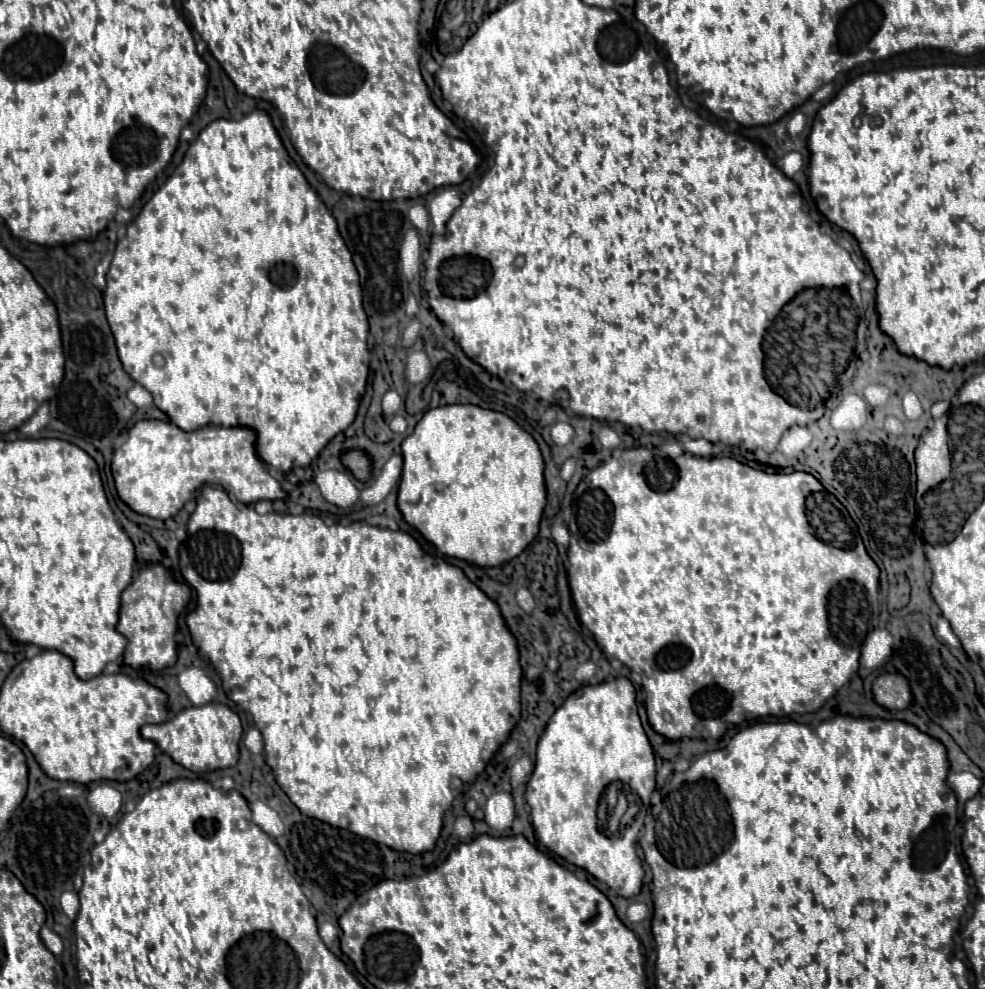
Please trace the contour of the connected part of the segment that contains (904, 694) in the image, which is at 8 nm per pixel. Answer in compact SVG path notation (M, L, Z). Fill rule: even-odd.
M898 672L880 674L872 684L872 692L876 702L888 710L904 710L912 702L910 684Z

